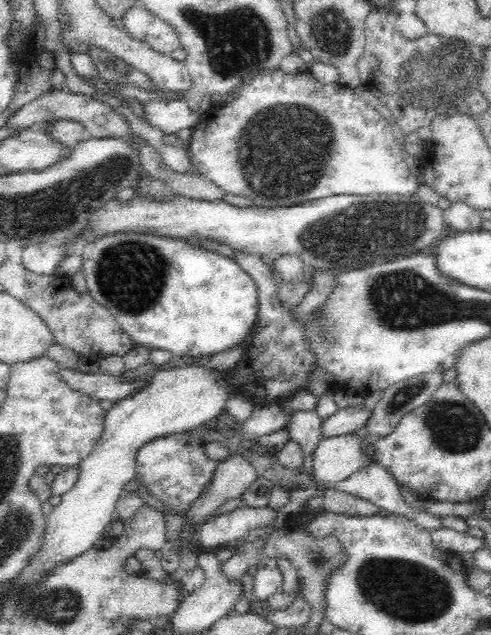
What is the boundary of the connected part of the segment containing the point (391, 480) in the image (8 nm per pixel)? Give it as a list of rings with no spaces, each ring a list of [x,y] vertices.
[[[370,459],[370,462],[357,470],[354,474],[351,474],[346,480],[337,483],[329,484],[334,490],[342,491],[366,500],[373,502],[376,506],[379,506],[382,510],[387,510],[389,514],[395,514],[396,516],[403,516],[410,522],[414,522],[418,528],[427,530],[428,532],[436,532],[438,528],[442,528],[442,517],[432,515],[426,511],[418,510],[418,508],[412,508],[408,506],[408,502],[404,500],[402,496],[402,490],[398,486],[398,481],[392,475],[392,471],[384,468],[384,466],[377,463],[374,459]]]

